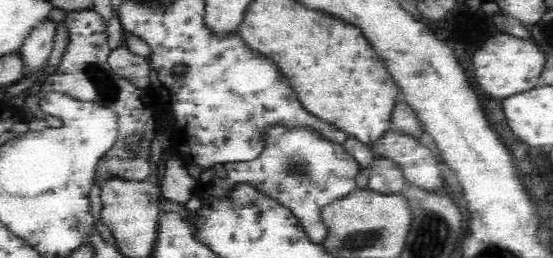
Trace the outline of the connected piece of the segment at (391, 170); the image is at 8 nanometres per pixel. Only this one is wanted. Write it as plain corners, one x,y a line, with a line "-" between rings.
376,155
370,167
369,190
382,196
401,196
406,181
402,171
398,171
393,162

